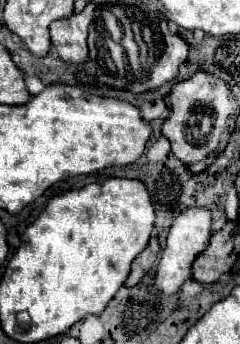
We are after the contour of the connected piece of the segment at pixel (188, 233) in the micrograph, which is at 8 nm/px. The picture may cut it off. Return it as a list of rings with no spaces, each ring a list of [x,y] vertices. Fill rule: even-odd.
[[[186,208],[174,218],[168,238],[166,238],[166,248],[162,250],[158,272],[156,272],[156,290],[158,292],[162,292],[166,296],[172,296],[178,292],[178,288],[184,284],[184,280],[192,272],[194,258],[206,250],[206,246],[210,242],[210,234],[212,234],[212,212],[208,208]]]

